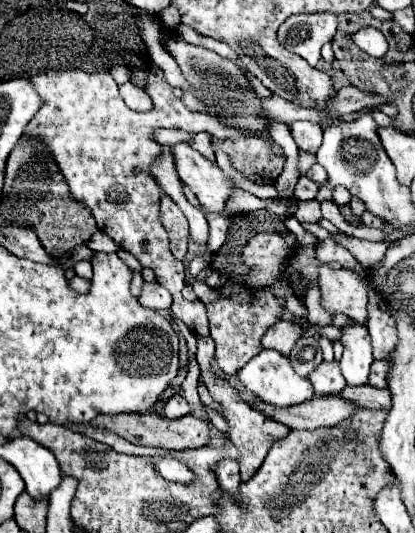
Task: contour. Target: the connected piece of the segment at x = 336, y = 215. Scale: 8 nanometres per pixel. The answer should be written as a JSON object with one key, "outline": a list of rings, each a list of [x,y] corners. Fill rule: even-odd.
{"outline":[[[322,201],[320,205],[322,205],[322,217],[324,217],[324,219],[328,219],[328,221],[330,221],[330,223],[334,223],[340,231],[344,231],[344,233],[348,233],[348,235],[352,235],[352,237],[354,237],[354,227],[352,227],[352,225],[348,225],[348,223],[344,221],[344,217],[342,217],[340,209],[338,209],[332,201]]]}

